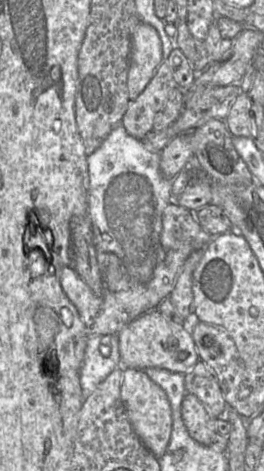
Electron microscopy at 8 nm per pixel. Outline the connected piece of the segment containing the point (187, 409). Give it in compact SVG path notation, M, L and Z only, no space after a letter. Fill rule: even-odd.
M186 394L181 407L182 420L189 435L198 443L209 446L216 434L216 418L210 416L193 394Z

